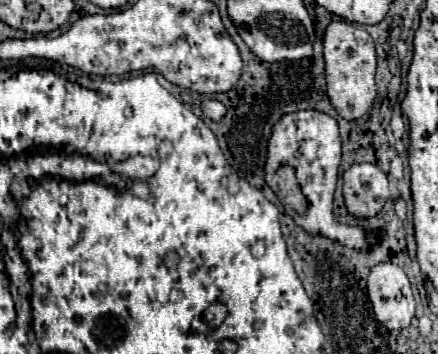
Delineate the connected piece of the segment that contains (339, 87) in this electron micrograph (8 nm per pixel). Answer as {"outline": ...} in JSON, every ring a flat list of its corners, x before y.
{"outline":[[331,22,323,38,325,48,325,74,327,74,327,96,331,106,341,118,353,122,359,120,377,94,375,90,375,46,373,38,349,22]]}

